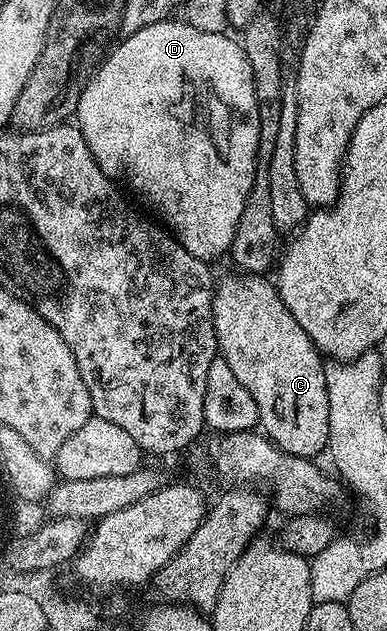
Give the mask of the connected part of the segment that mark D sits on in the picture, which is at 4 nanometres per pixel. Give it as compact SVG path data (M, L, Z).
M181 18L160 20L151 26L143 26L143 30L124 37L120 42L122 44L118 43L108 53L110 56L98 66L97 73L89 81L84 81L75 113L77 129L83 134L83 142L87 142L95 162L99 162L99 170L103 170L107 178L124 186L130 193L133 191L139 199L146 200L157 211L156 219L181 243L183 250L187 250L187 254L195 254L195 258L214 262L213 260L219 259L220 256L224 257L233 244L235 230L239 226L239 217L243 215L247 194L251 194L253 189L253 179L257 169L259 110L255 82L251 74L251 62L247 62L244 47L238 41L236 44L229 34L225 32L207 34L207 30L195 30L195 26L186 24Z

